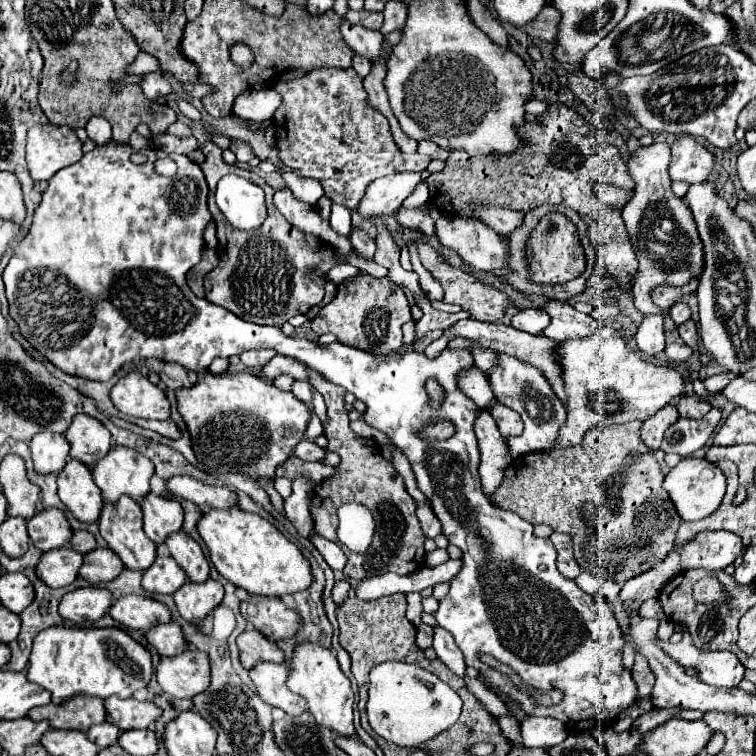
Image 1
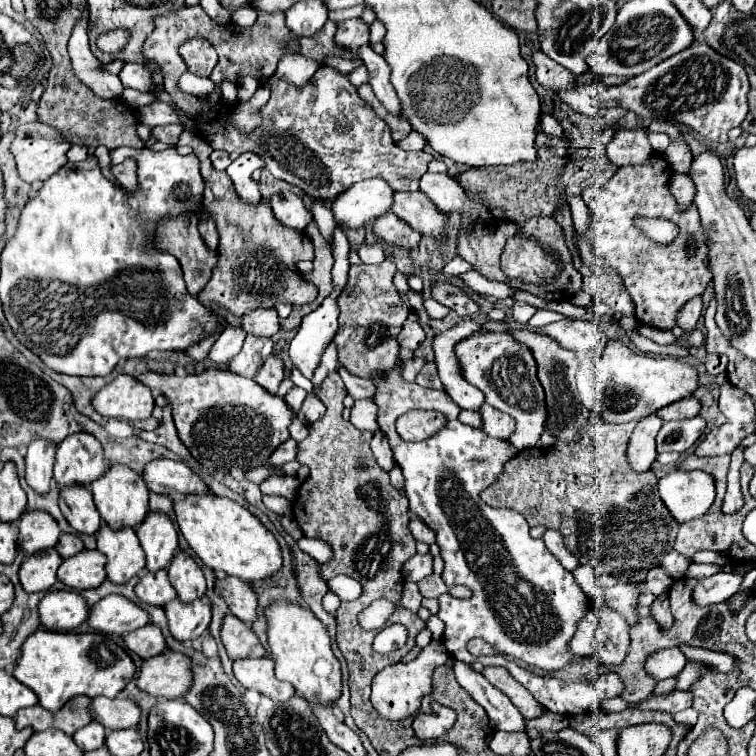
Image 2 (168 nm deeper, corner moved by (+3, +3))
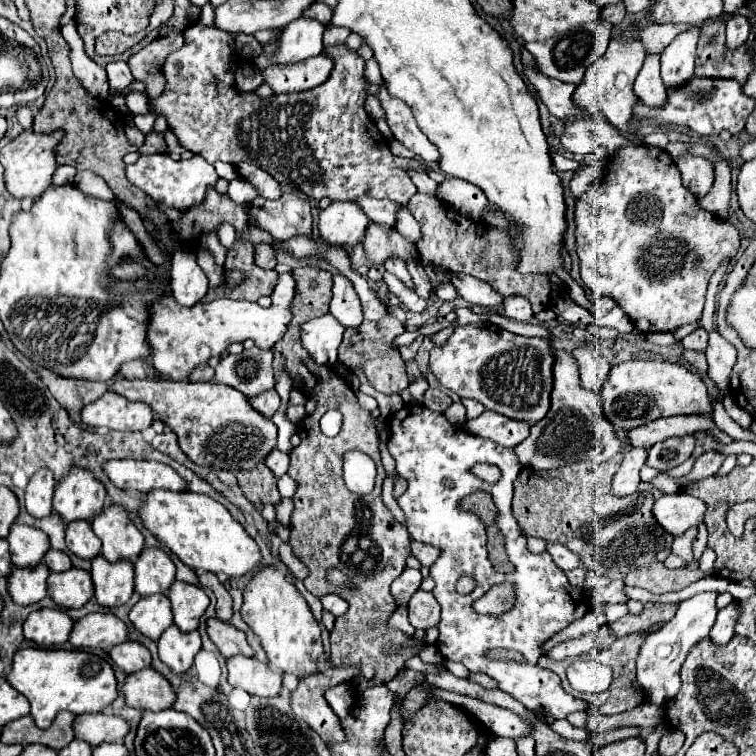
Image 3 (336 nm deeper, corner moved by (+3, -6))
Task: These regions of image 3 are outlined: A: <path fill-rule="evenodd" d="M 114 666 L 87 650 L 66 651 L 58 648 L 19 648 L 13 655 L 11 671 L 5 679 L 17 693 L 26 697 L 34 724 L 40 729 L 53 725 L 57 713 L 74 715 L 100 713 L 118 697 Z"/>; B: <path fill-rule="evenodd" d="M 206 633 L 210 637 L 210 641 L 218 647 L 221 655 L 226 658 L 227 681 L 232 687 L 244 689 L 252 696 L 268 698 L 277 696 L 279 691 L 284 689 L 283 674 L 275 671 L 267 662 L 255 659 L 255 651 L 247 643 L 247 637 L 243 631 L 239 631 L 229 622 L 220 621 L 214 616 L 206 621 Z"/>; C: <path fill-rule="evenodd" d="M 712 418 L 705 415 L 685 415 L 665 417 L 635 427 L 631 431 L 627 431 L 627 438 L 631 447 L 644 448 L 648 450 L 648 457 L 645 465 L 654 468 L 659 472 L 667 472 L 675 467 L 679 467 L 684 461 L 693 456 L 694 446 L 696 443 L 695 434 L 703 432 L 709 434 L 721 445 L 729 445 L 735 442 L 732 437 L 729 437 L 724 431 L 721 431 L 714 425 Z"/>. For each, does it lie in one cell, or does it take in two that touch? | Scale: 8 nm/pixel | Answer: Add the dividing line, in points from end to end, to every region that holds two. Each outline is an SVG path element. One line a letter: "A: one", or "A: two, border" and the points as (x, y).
A: one
B: two, border (254, 657), (233, 654), (226, 659)
C: two, border (694, 435), (670, 436), (662, 441), (658, 441), (648, 450)

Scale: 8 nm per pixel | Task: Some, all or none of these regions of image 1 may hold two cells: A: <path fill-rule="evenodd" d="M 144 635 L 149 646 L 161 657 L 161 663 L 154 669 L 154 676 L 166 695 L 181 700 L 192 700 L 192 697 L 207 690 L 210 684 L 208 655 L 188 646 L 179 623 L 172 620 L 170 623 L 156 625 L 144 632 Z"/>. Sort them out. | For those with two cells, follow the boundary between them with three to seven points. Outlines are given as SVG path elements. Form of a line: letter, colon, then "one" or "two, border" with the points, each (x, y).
A: two, border (189, 647), (178, 654), (161, 658)

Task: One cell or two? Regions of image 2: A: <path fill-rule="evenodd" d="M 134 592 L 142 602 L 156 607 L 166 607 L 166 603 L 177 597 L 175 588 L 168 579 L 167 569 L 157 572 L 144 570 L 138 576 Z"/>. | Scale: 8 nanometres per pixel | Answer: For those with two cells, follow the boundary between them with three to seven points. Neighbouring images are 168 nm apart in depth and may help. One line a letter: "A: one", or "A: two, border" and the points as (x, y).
A: one

